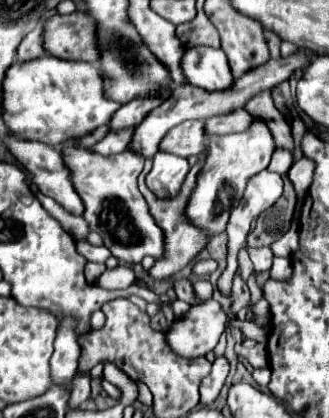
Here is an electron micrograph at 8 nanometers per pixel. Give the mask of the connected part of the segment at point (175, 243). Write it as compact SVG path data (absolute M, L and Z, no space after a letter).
M204 152L204 154L198 156L198 162L196 162L196 164L192 166L192 170L188 172L188 176L186 176L186 180L184 180L184 184L182 184L180 194L178 194L176 198L166 199L156 197L145 185L143 176L146 176L152 168L152 160L149 158L145 160L144 169L138 177L138 187L148 206L150 206L152 216L156 218L156 222L160 222L160 228L162 228L164 234L166 234L166 260L158 260L158 262L148 270L148 274L150 274L154 280L164 280L164 278L168 278L168 276L172 276L172 274L176 274L176 272L180 272L192 258L196 258L196 256L208 246L208 242L210 242L210 238L212 238L208 232L202 232L198 226L194 226L194 224L190 222L190 218L184 214L186 204L188 204L188 198L190 198L190 194L192 194L192 190L194 190L194 186L196 186L196 178L198 178L198 174L200 174L200 170L202 170L202 166L204 166L206 154L208 154L208 152Z

